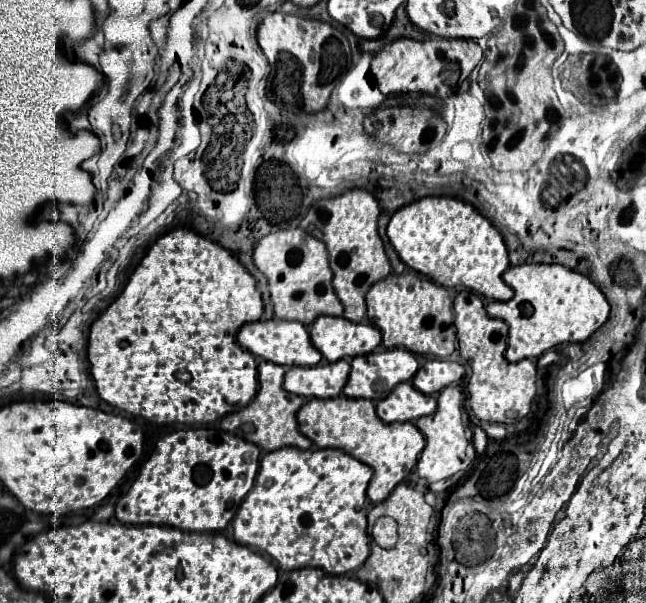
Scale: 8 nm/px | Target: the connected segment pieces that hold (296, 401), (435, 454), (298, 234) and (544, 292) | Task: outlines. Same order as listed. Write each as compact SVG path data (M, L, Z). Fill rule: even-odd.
M261 361L257 369L259 369L259 391L257 391L255 399L247 407L243 407L241 411L225 415L221 419L221 429L235 433L235 435L243 437L245 441L255 443L257 447L261 447L265 451L275 451L275 449L287 447L287 445L299 447L299 449L309 449L313 443L299 433L297 419L295 419L295 413L305 403L305 399L299 397L299 395L287 393L283 389L285 367L275 365L271 361Z
M449 385L439 393L435 413L417 419L417 427L425 437L425 449L419 457L417 473L419 473L419 477L427 479L429 483L447 479L447 477L455 475L457 471L467 469L467 465L469 465L469 457L465 453L469 441L465 437L465 427L463 427L461 415L463 415L463 393L457 385Z
M281 229L261 237L253 249L255 267L267 277L275 317L295 319L303 325L313 323L321 315L343 315L343 305L333 291L333 271L323 241L303 229Z
M525 263L509 267L503 281L513 289L509 301L489 301L487 313L509 325L507 361L535 359L561 343L583 343L609 317L609 303L599 287L583 273L559 263Z

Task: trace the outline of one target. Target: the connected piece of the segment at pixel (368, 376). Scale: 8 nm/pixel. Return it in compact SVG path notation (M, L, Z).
M393 347L387 351L379 351L379 353L375 351L369 355L359 355L359 357L351 359L351 373L349 373L343 393L347 397L357 397L357 399L363 397L363 399L377 401L377 399L387 397L387 393L391 393L391 389L395 389L397 383L409 381L417 373L417 369L419 369L419 363L417 363L415 355L401 347Z

